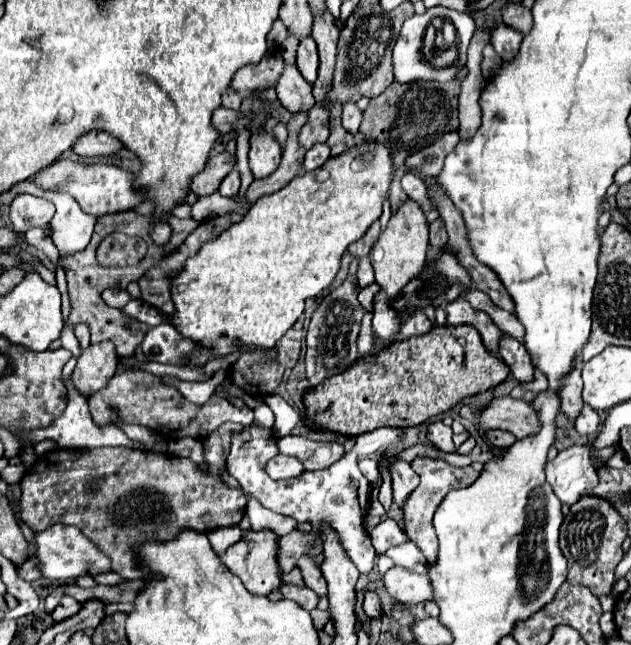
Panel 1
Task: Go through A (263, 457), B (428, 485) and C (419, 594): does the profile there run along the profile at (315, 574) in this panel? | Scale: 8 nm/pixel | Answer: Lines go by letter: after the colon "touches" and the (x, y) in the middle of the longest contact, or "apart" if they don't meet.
A: touches (313, 560)
B: apart
C: apart

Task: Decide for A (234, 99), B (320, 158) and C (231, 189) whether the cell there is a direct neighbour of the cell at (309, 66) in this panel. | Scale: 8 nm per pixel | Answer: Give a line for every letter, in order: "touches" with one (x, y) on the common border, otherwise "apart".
A: apart
B: apart
C: apart

